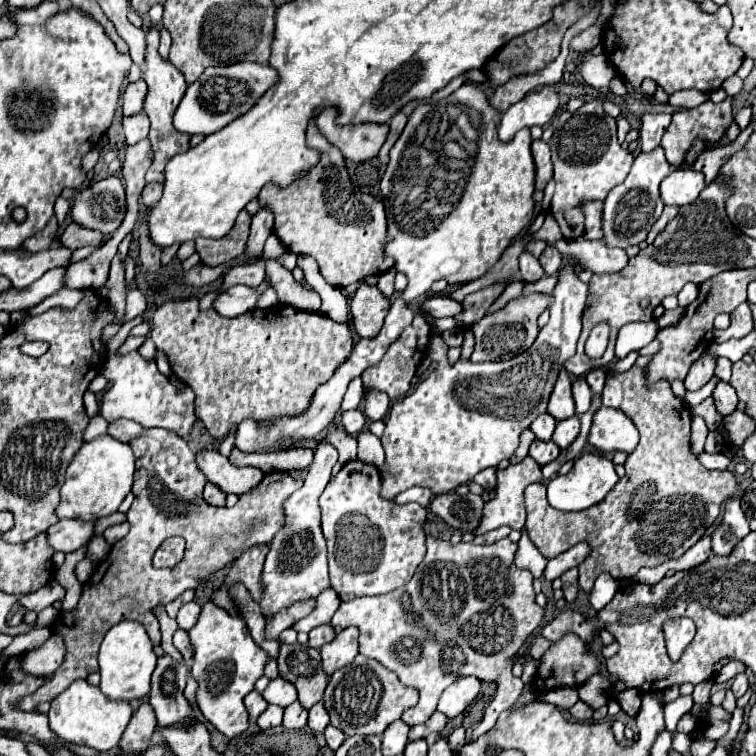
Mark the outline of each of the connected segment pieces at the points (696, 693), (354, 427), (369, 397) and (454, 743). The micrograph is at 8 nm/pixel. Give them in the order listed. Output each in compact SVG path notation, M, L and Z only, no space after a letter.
M709 679L697 684L694 687L694 691L692 693L694 703L705 704L710 701L711 688L713 682L714 682L713 679Z
M347 410L347 412L343 412L343 426L345 426L345 430L349 434L353 434L353 436L359 434L363 430L363 426L365 426L363 412L361 410Z
M365 388L365 416L369 420L381 420L389 412L389 396L383 392L367 392Z
M459 726L459 728L453 730L453 734L449 736L449 744L451 744L451 748L455 752L459 752L463 748L463 744L465 744L465 728L463 726Z

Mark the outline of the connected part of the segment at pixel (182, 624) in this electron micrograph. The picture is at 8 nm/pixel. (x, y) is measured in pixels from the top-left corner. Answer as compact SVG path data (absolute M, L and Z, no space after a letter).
M187 602L187 604L183 604L181 608L179 608L179 612L177 612L177 624L179 624L179 628L183 628L183 630L191 630L193 626L195 626L195 622L197 622L197 618L199 618L199 612L201 612L201 606L197 604L197 602Z

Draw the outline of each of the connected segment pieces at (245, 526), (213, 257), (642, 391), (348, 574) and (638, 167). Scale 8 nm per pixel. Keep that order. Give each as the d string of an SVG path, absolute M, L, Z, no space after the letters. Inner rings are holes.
M115 420L109 422L107 434L127 442L133 452L135 452L135 476L133 476L133 504L127 512L127 522L131 526L129 534L125 538L121 538L119 542L113 544L109 556L107 556L107 566L105 566L105 574L103 574L103 562L97 564L93 576L83 584L83 594L81 600L77 604L77 608L73 612L61 612L57 618L57 632L65 638L65 646L67 646L67 656L63 660L63 664L57 668L57 672L53 674L53 678L49 682L45 682L33 696L31 700L53 700L55 696L59 696L71 682L75 680L85 680L89 674L97 672L97 652L101 646L103 636L107 634L107 630L111 626L115 626L121 620L137 620L145 626L149 638L153 644L161 642L161 632L157 626L157 618L153 616L153 608L157 604L167 604L171 600L175 600L179 594L183 594L187 588L197 588L203 580L207 580L209 576L213 576L217 570L221 570L223 566L227 566L229 562L237 560L245 550L249 550L255 544L269 544L271 538L277 534L277 530L283 526L283 502L297 490L303 486L303 480L289 474L289 472L271 472L265 474L265 478L261 480L261 484L257 486L255 492L245 494L243 498L237 500L237 504L233 508L217 508L217 506L209 506L201 492L203 492L203 474L199 472L197 464L195 464L195 454L189 450L187 442L179 436L175 436L173 432L161 430L161 428L153 428L153 430L145 430L143 426L139 426L133 420ZM169 536L183 536L187 546L185 546L185 560L179 562L173 568L163 568L163 570L155 570L151 566L151 558L155 554L155 550L161 546L163 538Z
M243 210L237 216L235 226L231 228L231 232L225 238L219 240L211 240L211 238L197 238L197 254L201 256L205 266L221 266L237 256L241 256L245 252L245 244L247 244L247 236L249 236L249 226L251 226L251 216Z
M631 366L627 372L613 372L613 370L609 368L609 370L607 370L607 376L605 376L605 390L603 390L603 396L601 396L601 398L603 398L603 406L617 408L617 410L625 412L625 414L633 420L633 424L637 426L637 430L639 430L639 434L641 434L641 440L639 440L637 448L635 448L635 450L627 456L627 460L625 460L625 470L627 470L625 478L621 478L621 480L617 482L617 486L605 496L605 500L599 502L595 508L591 506L591 508L587 508L587 510L571 512L571 514L561 512L561 510L555 510L555 508L547 502L547 496L545 496L545 484L535 482L535 484L527 486L527 490L525 490L525 504L527 504L527 534L529 534L531 542L539 548L539 552L541 552L545 558L555 558L555 554L561 554L561 552L569 550L571 546L575 546L575 544L579 544L579 542L587 542L587 544L591 546L591 554L589 554L589 558L579 566L579 584L581 584L581 588L583 588L585 592L591 592L593 582L595 582L595 578L597 578L601 572L611 574L615 580L629 580L629 578L633 578L643 566L659 566L659 564L663 564L663 562L669 560L669 558L679 558L679 556L683 556L683 554L685 554L685 552L687 552L687 550L689 550L689 548L691 548L691 546L705 534L705 530L713 524L713 518L717 518L721 504L723 504L727 498L735 496L735 492L737 492L737 480L735 480L735 476L733 476L731 472L713 472L713 470L707 470L707 468L703 468L703 464L699 464L699 460L689 452L691 408L689 408L687 402L685 402L685 406L683 406L683 400L677 398L677 396L671 392L671 386L669 386L667 380L659 380L659 384L651 384L651 386L647 386L647 384L645 384L645 370L639 368L639 366Z
M361 460L347 462L337 476L333 476L319 498L321 506L321 530L329 548L329 574L331 586L341 600L353 600L359 596L387 594L395 588L401 588L411 580L417 566L425 556L425 530L427 512L419 504L395 504L379 496L381 476L375 466L369 466Z
M661 146L651 152L641 150L635 154L635 162L623 184L615 186L603 200L603 232L609 246L627 248L631 244L639 244L645 240L649 226L645 226L639 220L657 220L661 216L663 202L659 196L659 184L671 170L673 168L667 164Z

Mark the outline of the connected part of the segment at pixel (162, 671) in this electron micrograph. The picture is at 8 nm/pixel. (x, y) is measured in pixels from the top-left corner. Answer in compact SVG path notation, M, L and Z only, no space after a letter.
M161 656L151 678L149 704L157 714L159 726L171 726L177 722L189 722L193 718L193 708L183 698L183 688L187 682L189 668L185 662L171 660L171 656Z

